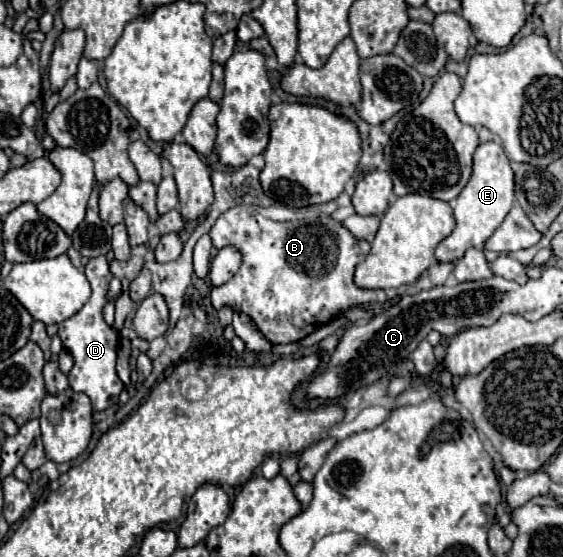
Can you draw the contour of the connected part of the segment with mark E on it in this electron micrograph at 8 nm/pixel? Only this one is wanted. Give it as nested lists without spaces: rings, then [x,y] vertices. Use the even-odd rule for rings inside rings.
[[[497,141],[481,143],[473,155],[473,175],[469,183],[459,193],[459,197],[451,201],[455,229],[437,245],[435,257],[439,261],[457,261],[469,247],[481,247],[505,219],[505,215],[513,207],[513,201],[513,169],[503,147]]]

